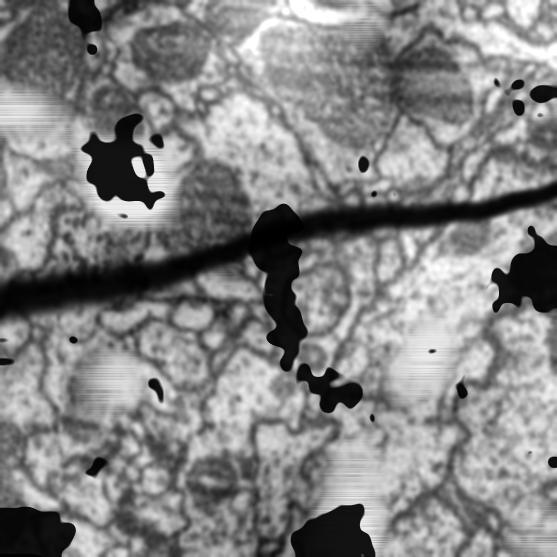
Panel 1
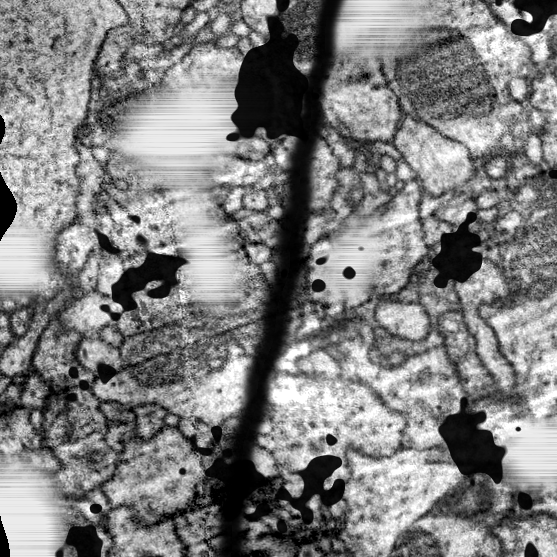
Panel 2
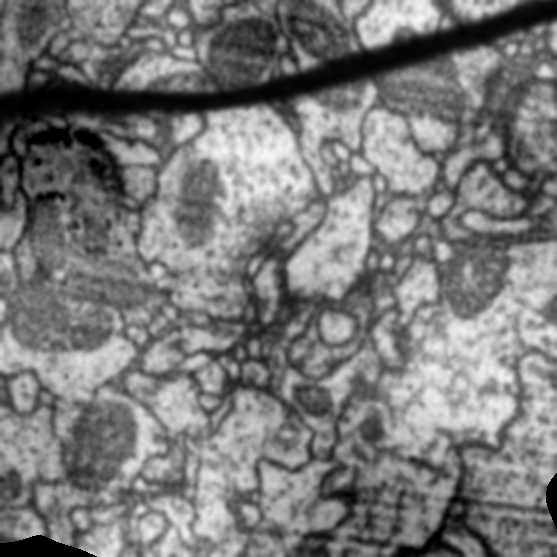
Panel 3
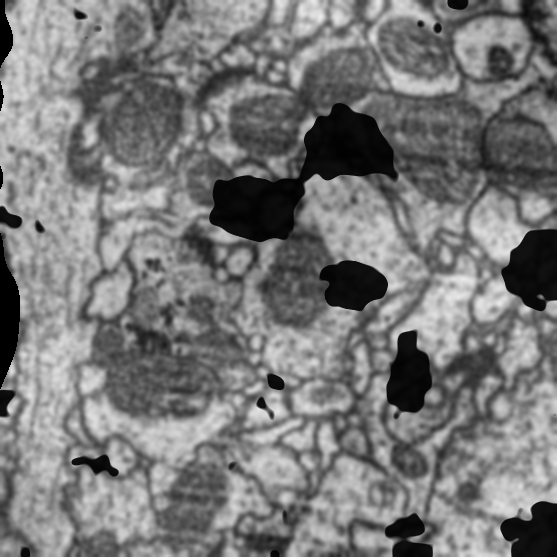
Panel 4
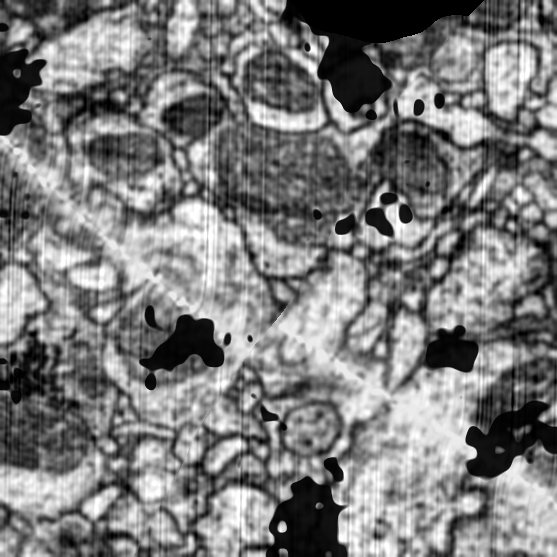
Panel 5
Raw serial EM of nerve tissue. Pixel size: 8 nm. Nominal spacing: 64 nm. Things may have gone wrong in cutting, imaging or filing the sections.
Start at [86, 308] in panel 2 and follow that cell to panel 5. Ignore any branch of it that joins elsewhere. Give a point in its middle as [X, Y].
[13, 298]

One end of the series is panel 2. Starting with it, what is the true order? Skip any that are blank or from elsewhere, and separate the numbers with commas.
2, 3, 4, 1, 5

